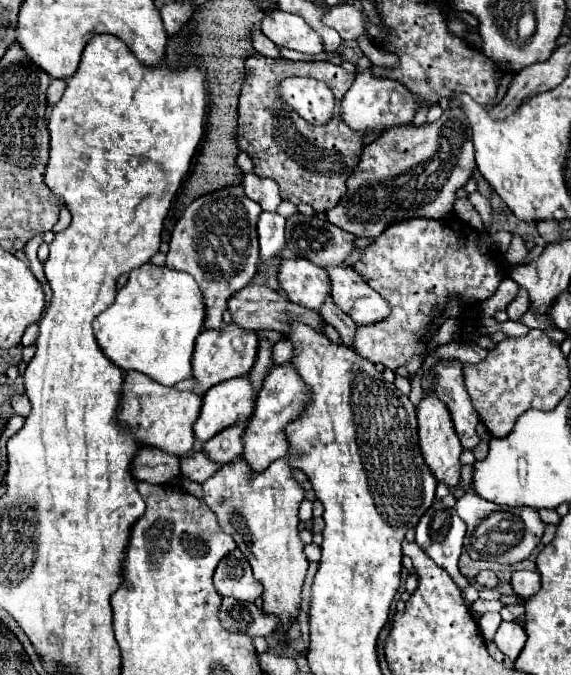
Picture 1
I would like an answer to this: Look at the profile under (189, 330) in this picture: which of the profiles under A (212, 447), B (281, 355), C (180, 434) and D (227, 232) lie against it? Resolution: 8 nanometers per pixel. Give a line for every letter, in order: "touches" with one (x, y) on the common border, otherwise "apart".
A: apart
B: apart
C: touches (149, 377)
D: touches (197, 285)

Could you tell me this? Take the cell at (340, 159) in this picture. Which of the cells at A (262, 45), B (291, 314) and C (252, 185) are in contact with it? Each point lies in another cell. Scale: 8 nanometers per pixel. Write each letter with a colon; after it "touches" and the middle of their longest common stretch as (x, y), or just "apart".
A: touches (269, 57)
B: apart
C: touches (272, 180)

